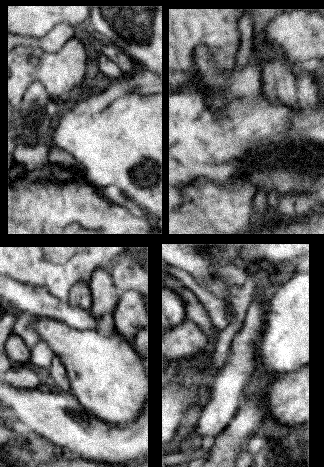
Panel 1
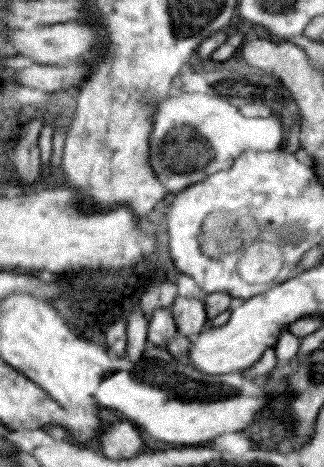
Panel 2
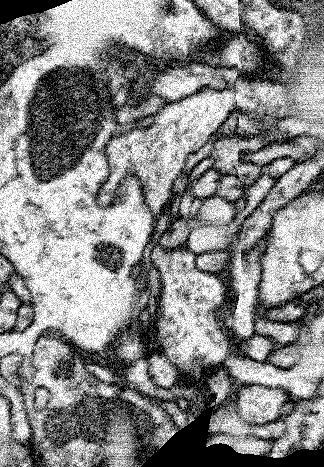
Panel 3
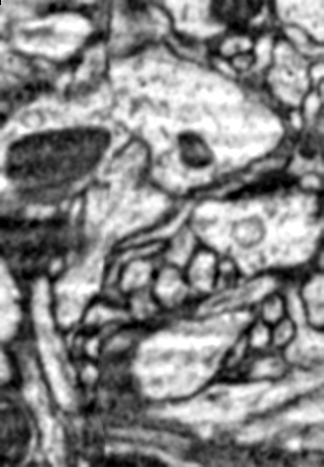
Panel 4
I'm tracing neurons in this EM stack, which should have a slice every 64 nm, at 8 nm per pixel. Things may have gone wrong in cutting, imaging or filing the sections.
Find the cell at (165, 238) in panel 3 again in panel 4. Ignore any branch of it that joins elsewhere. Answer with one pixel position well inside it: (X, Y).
(182, 247)

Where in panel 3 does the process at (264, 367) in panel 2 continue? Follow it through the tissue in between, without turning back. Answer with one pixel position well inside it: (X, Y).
(289, 312)

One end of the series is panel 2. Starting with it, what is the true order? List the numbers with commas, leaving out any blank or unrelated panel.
2, 1, 4, 3

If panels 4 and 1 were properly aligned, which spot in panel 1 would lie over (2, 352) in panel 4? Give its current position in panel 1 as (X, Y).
(291, 375)

